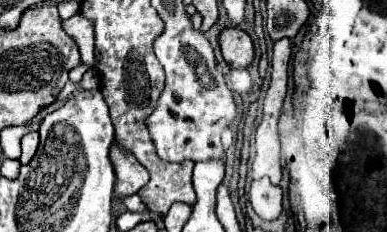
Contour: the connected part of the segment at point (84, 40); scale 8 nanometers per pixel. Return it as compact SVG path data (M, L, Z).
M73 16L69 19L62 20L63 28L79 45L81 51L81 61L89 69L97 71L97 61L94 55L94 26L87 18L83 16Z

